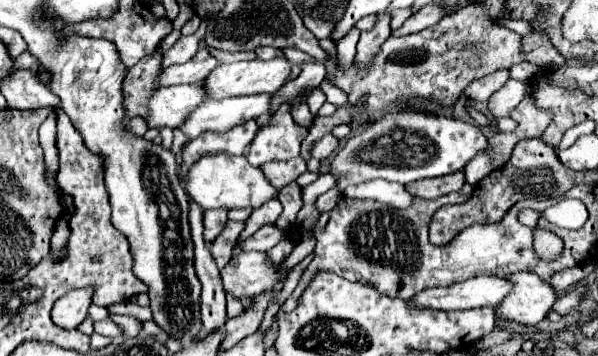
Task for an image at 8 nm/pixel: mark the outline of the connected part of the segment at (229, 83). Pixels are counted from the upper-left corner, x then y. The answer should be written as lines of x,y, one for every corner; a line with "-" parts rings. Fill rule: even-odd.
260,58
250,60
250,62
232,62
232,64
220,64
216,70
208,74
208,78
202,82
204,92
208,98
222,100
222,98
232,98
232,96
250,96
250,94
274,94
280,90
290,74
290,60
286,58
274,58
270,62
264,62

